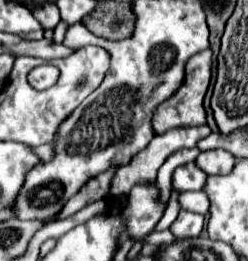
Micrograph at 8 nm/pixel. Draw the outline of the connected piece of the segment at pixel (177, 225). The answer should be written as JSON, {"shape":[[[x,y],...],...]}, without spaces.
{"shape":[[[180,210],[176,222],[170,226],[170,230],[178,240],[186,240],[186,238],[198,238],[202,226],[204,226],[204,216]]]}

